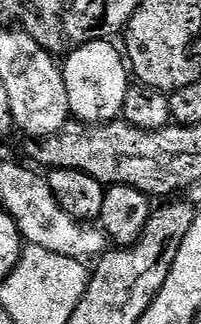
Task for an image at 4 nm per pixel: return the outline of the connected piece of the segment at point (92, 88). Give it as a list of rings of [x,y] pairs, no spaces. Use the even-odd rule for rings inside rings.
[[[107,39],[89,41],[88,43],[78,45],[74,48],[75,52],[68,57],[67,60],[62,60],[61,66],[63,69],[63,80],[65,81],[65,93],[69,93],[69,109],[71,110],[72,116],[78,122],[81,123],[109,123],[118,120],[123,113],[123,106],[125,105],[125,93],[129,86],[129,67],[125,62],[125,55],[122,50],[119,51],[113,45],[114,42],[108,41]]]

